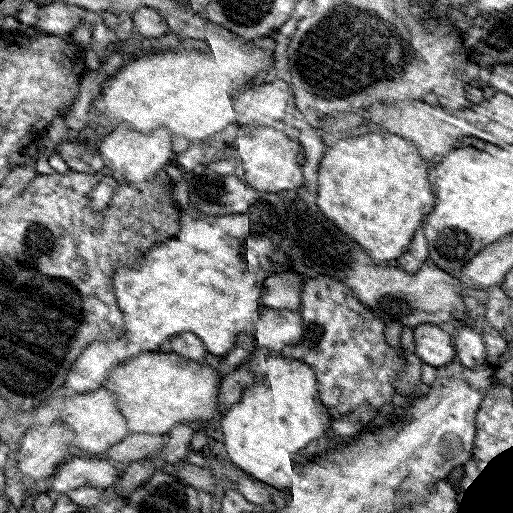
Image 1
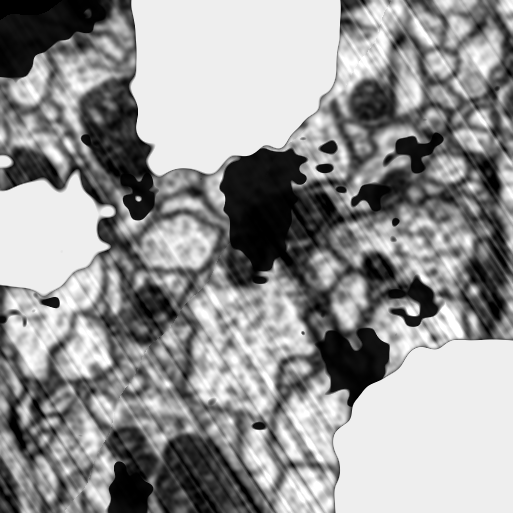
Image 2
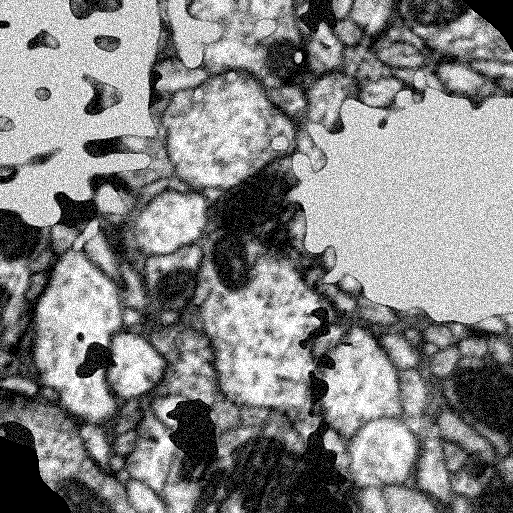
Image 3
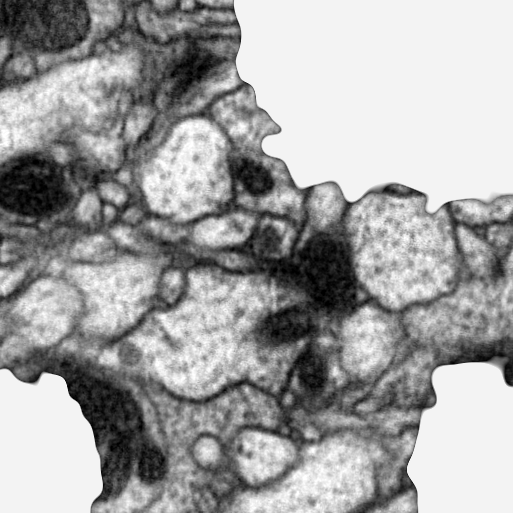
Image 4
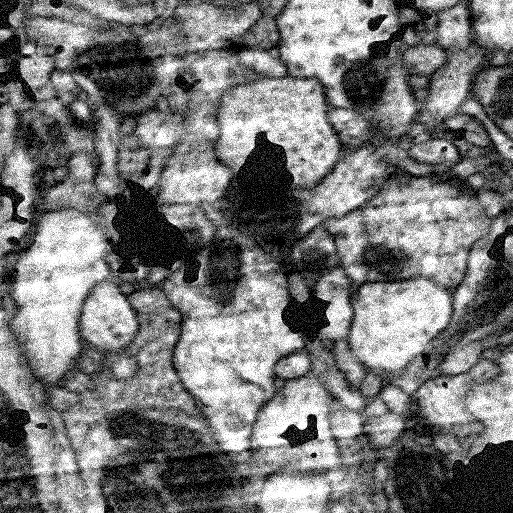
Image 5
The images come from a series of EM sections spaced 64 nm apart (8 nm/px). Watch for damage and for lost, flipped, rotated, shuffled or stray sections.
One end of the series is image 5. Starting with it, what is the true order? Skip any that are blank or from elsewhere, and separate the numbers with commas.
5, 4, 3, 2, 1

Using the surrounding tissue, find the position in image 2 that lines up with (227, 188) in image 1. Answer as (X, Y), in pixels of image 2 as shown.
(158, 289)

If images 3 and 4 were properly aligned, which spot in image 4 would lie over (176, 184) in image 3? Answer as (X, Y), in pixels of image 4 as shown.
(390, 318)

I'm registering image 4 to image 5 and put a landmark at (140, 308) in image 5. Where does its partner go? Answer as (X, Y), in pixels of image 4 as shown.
(261, 420)

